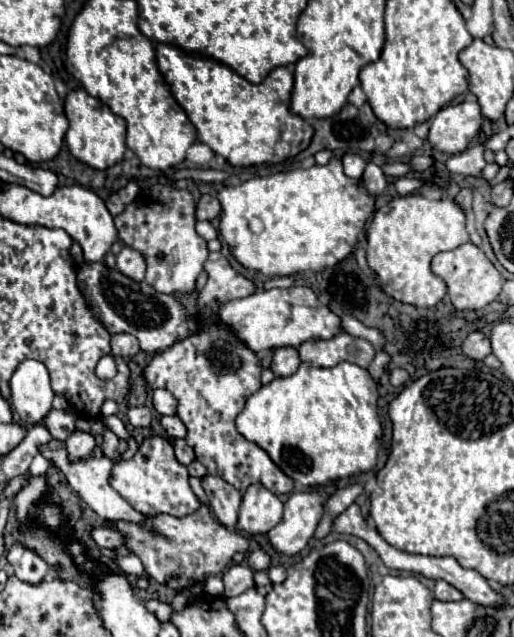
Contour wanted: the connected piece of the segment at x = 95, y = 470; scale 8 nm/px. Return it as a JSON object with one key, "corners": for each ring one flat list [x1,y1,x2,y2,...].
{"corners":[[50,439,48,443,40,445,40,455,46,457,48,461,52,461,68,479,68,483,78,491,78,495,106,521,126,521,126,523,136,523,136,525,144,525,146,523,146,517,138,511,134,511,108,483,110,479,110,471,112,467,116,465,118,459,110,459,106,455,102,457,86,457,86,459,80,459,80,461,70,461,68,457,68,451,66,451,66,443,60,441,60,439]]}

